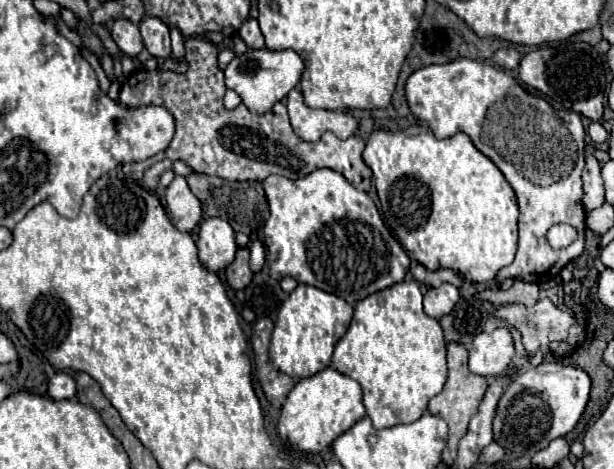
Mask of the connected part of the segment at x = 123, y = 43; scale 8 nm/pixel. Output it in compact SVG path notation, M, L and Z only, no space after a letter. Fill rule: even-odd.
M118 18L114 22L114 26L112 26L112 38L114 38L114 42L118 44L118 48L126 56L136 56L144 48L138 26L134 22L126 20L126 18Z

